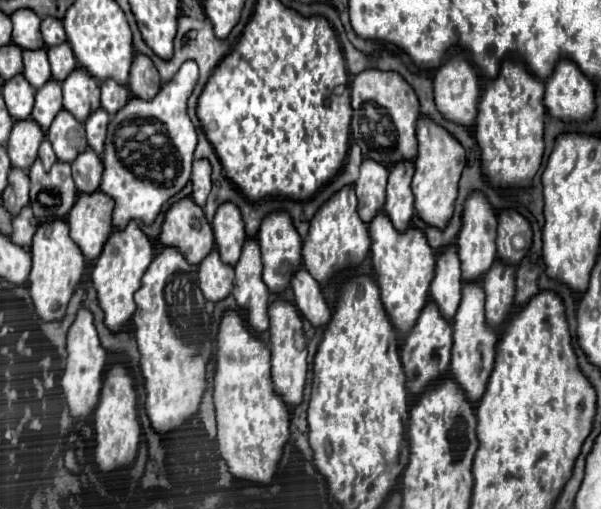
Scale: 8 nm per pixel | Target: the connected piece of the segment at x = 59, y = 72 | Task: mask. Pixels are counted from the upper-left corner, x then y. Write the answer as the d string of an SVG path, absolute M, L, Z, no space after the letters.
M59 44L53 48L47 48L53 80L63 82L73 70L77 70L77 60L73 56L73 50L69 44Z

